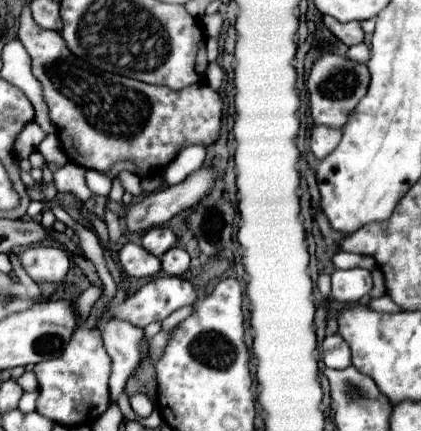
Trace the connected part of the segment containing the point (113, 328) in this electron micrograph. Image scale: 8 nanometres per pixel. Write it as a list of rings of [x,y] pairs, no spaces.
[[[107,321],[101,327],[105,349],[113,359],[113,371],[109,379],[111,399],[117,401],[125,389],[129,375],[137,369],[141,361],[141,341],[145,339],[143,329],[133,327],[127,321]]]

